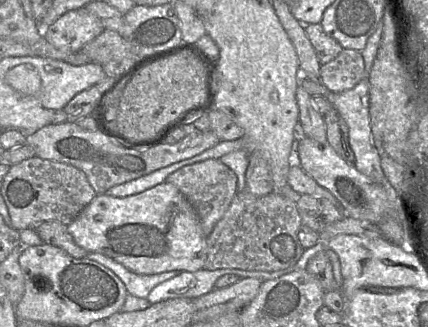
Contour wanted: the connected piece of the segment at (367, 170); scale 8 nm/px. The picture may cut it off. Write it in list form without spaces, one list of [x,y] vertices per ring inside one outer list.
[[[302,74],[300,84],[311,96],[321,95],[325,97],[331,103],[331,107],[336,109],[346,122],[348,126],[349,144],[355,155],[354,166],[356,169],[375,182],[389,182],[384,175],[380,156],[373,142],[369,116],[368,79],[363,78],[353,89],[340,93],[332,92],[320,80],[307,78],[307,76],[302,76]]]

